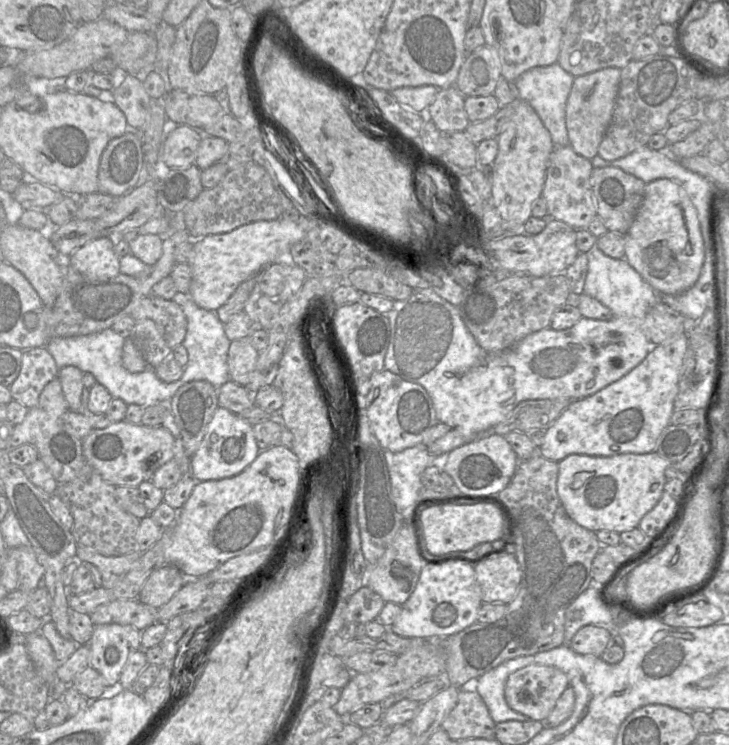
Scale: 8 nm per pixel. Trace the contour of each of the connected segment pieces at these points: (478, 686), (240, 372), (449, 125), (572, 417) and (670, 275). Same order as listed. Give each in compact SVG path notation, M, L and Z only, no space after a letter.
M534 655L509 659L488 671L474 682L474 689L485 702L491 718L497 724L510 720L531 721L526 715L514 711L505 699L505 685L508 677L515 671L531 665Z
M247 338L231 341L227 358L230 380L245 386L248 383L248 374L255 369L258 355L259 352Z
M455 87L438 89L426 115L440 132L463 132L470 124L464 108L464 98Z
M675 334L654 347L640 364L616 382L593 395L574 400L545 431L538 454L560 462L572 454L614 456L654 452L661 433L671 424L687 347L688 335Z
M669 179L645 186L644 198L625 236L625 259L659 294L676 295L698 280L705 260L697 211L686 191Z

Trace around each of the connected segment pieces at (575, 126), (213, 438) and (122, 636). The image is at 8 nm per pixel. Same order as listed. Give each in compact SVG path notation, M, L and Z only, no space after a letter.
M604 68L574 78L566 102L566 128L569 145L580 156L592 160L608 128L619 91L621 69Z
M219 406L207 427L207 432L194 455L191 458L191 475L200 481L219 480L235 476L245 470L257 457L260 449L256 443L253 425L243 420L237 414Z
M100 624L94 626L89 643L89 666L114 685L119 681L129 653L141 649L141 632L130 625Z

